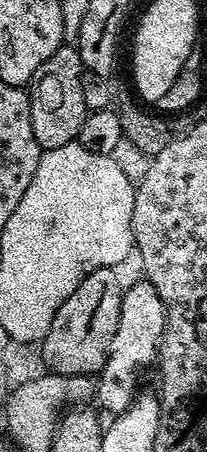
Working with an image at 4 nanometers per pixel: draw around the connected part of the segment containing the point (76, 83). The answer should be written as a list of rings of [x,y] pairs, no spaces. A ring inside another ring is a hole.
[[[63,44],[43,64],[39,64],[39,72],[35,72],[33,81],[27,87],[29,107],[31,108],[31,132],[35,132],[35,140],[42,151],[51,148],[63,148],[63,144],[78,141],[80,129],[83,128],[87,109],[83,100],[83,65],[76,45]]]

